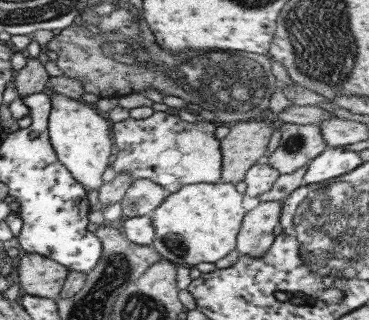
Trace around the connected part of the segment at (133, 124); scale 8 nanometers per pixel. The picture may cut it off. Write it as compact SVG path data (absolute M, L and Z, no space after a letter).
M155 111L144 119L131 117L114 122L113 146L115 154L110 163L115 173L131 173L131 182L151 179L168 193L187 184L215 184L220 182L221 153L215 138L216 123L202 119L189 123L177 115Z

